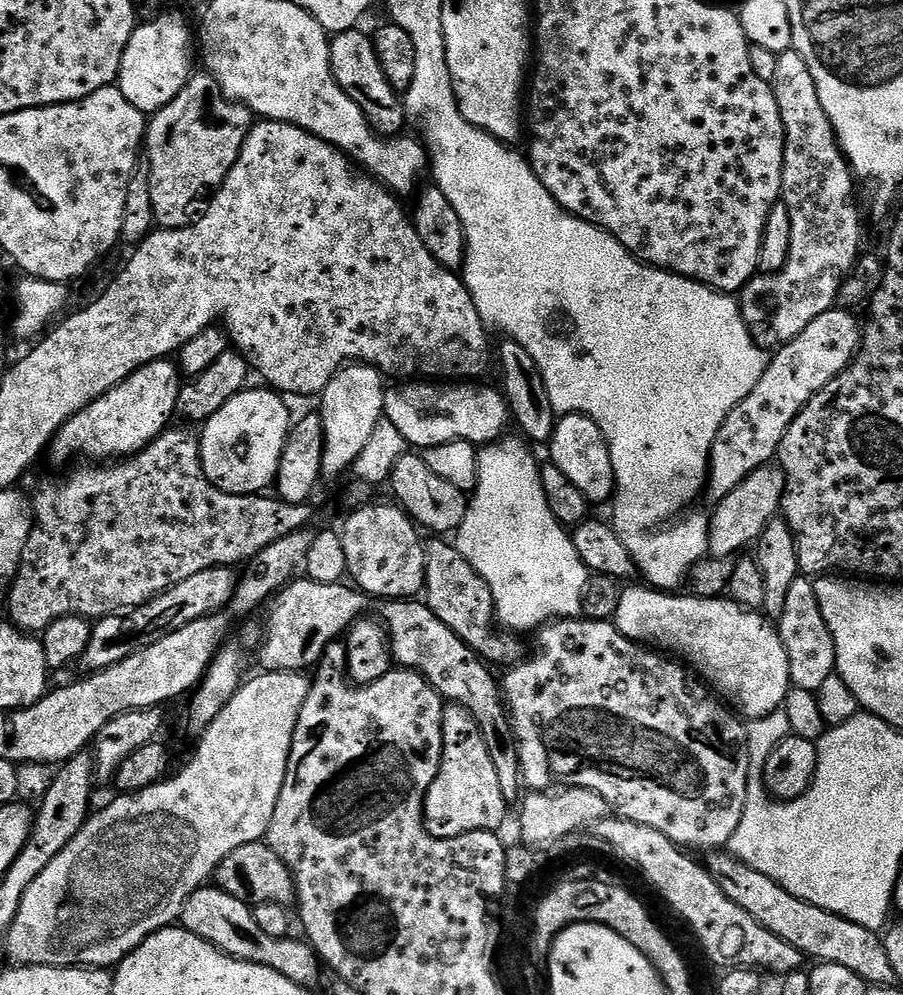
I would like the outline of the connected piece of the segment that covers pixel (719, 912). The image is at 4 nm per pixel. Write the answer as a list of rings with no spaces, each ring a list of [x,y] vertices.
[[[609,818],[600,820],[594,825],[594,833],[605,842],[614,846],[615,855],[630,863],[652,883],[652,888],[692,927],[694,935],[700,939],[704,952],[720,967],[720,970],[733,968],[751,968],[763,970],[765,973],[777,972],[780,978],[792,972],[801,971],[805,967],[806,958],[790,942],[782,942],[766,926],[754,922],[742,906],[730,902],[726,894],[714,882],[703,863],[695,864],[685,849],[674,843],[666,834],[658,830],[650,830],[650,826],[642,826],[638,822]]]

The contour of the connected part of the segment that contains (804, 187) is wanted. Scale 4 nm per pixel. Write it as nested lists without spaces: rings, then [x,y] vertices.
[[[794,50],[779,53],[778,71],[774,74],[771,86],[784,127],[782,202],[790,210],[790,254],[782,270],[753,276],[752,281],[738,293],[742,318],[748,324],[756,345],[765,350],[784,347],[798,338],[798,334],[802,334],[802,330],[806,330],[806,326],[810,326],[818,314],[834,307],[837,303],[836,295],[844,279],[851,274],[856,264],[856,255],[860,252],[860,208],[856,205],[858,184],[830,126],[830,118],[826,118],[822,102],[818,102],[818,86],[814,86],[810,66],[802,62],[802,54]]]

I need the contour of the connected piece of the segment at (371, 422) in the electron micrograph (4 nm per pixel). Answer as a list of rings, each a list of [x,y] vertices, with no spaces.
[[[349,363],[340,369],[319,397],[318,414],[324,427],[322,473],[325,477],[340,476],[353,467],[355,459],[365,449],[375,426],[384,418],[385,377],[371,364]]]

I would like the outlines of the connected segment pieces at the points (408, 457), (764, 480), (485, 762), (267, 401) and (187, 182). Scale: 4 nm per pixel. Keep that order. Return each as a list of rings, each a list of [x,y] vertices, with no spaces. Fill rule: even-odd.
[[[408,450],[404,456],[398,458],[390,479],[391,486],[393,494],[396,495],[395,503],[403,508],[421,529],[429,528],[432,534],[452,534],[464,524],[469,497],[462,490],[458,490],[458,486],[438,478],[438,474],[434,474],[434,470],[426,466],[423,455]]]
[[[769,466],[754,470],[742,486],[722,498],[720,504],[711,509],[712,521],[708,524],[708,549],[714,556],[736,556],[743,548],[755,545],[756,539],[766,530],[771,520],[777,519],[784,503],[784,473],[779,467]]]
[[[449,703],[442,718],[440,769],[424,799],[424,828],[434,838],[449,840],[467,832],[496,832],[508,816],[510,801],[502,794],[498,770],[490,759],[486,738],[470,710]]]
[[[249,387],[230,398],[203,425],[200,436],[200,461],[206,478],[218,490],[235,496],[255,496],[273,487],[282,446],[288,437],[290,419],[285,397],[275,390],[259,387]]]
[[[192,74],[188,84],[165,108],[158,109],[146,124],[146,160],[150,202],[154,202],[154,218],[161,229],[186,228],[209,203],[217,188],[224,184],[254,123],[254,113],[245,104],[228,99],[211,74]]]

